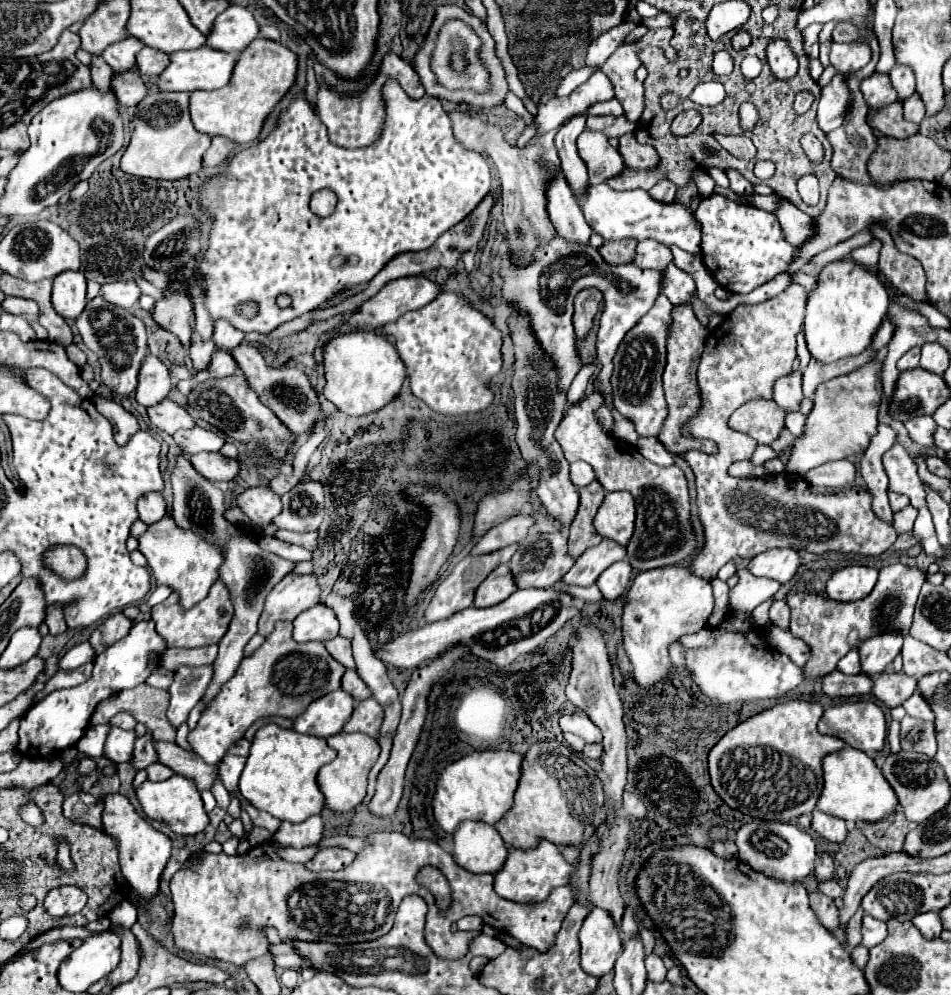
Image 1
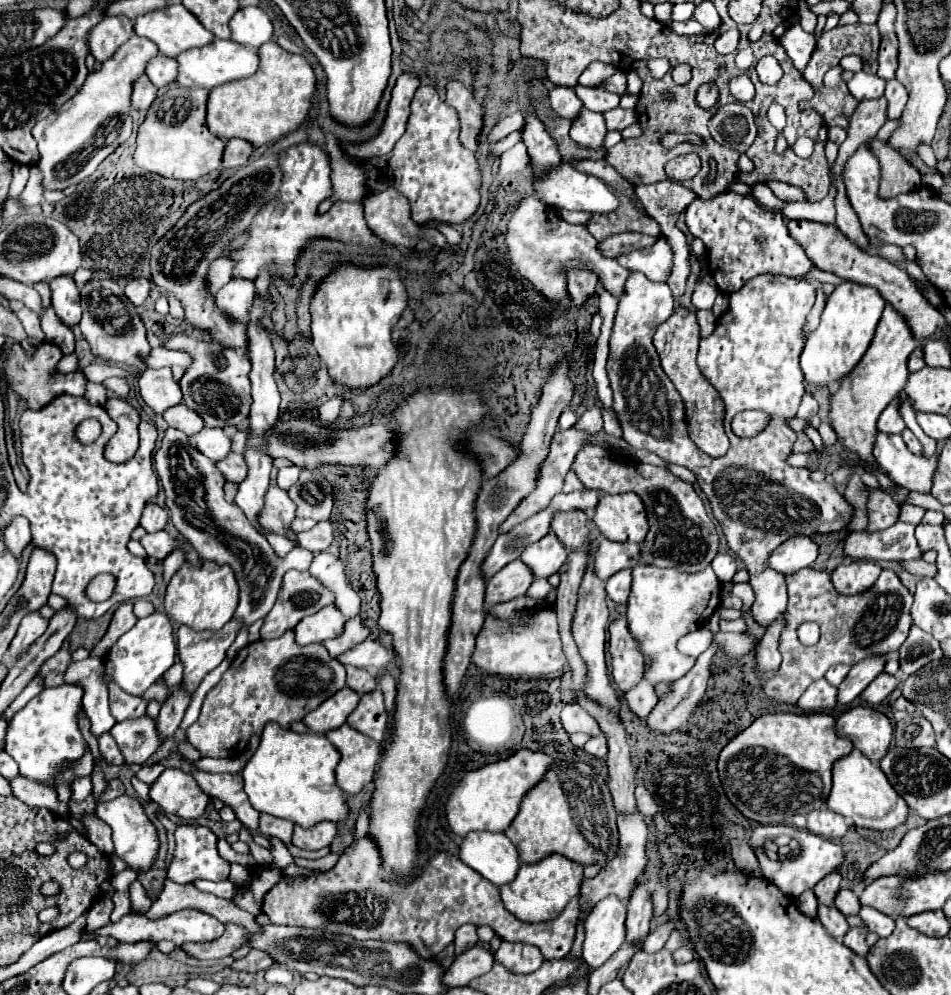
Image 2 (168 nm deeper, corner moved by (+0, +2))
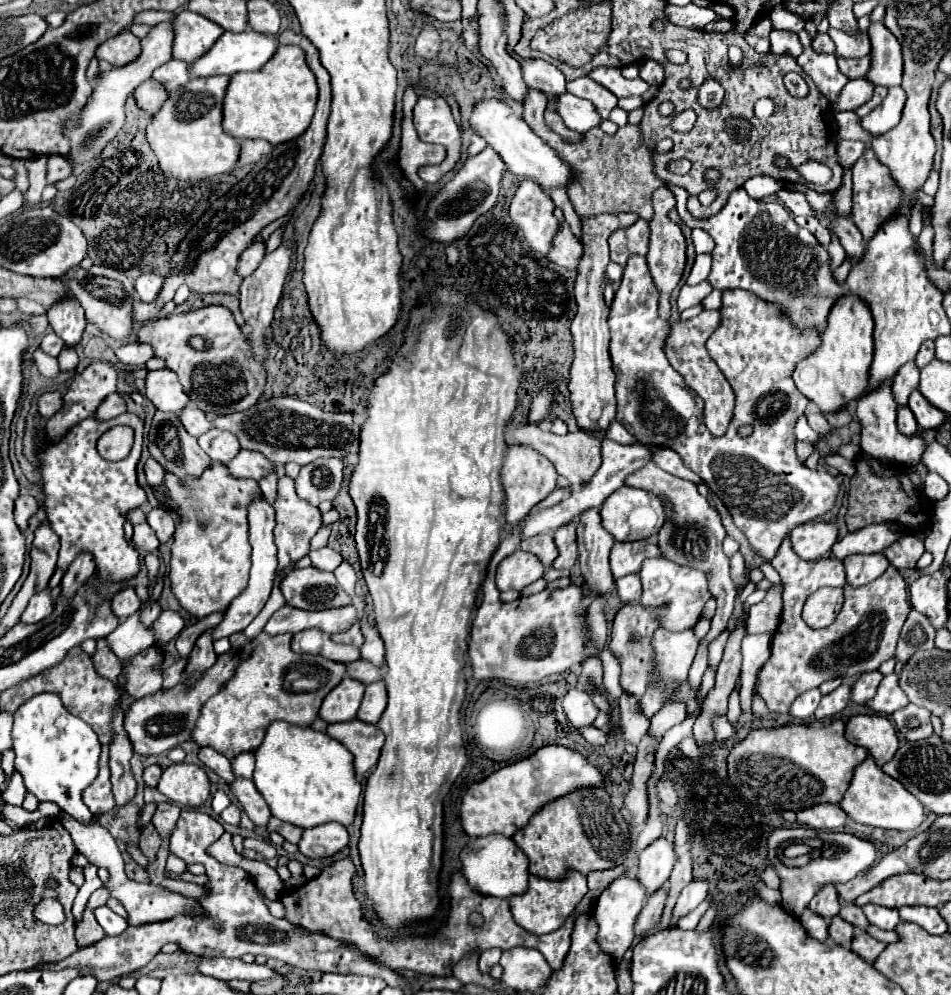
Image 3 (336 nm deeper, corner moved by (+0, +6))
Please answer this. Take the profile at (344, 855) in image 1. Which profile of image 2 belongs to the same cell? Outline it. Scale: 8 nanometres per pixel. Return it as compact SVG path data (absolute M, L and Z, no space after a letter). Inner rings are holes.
M328 854L324 858L318 858L318 860L304 860L304 858L296 858L294 864L298 864L300 868L306 868L306 870L312 870L312 872L328 872L336 866L340 854Z

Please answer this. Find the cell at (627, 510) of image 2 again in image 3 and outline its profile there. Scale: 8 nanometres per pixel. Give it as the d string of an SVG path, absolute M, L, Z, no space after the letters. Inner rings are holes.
M622 486L618 492L610 494L606 498L606 504L600 506L602 514L602 524L604 528L614 536L618 542L628 542L628 540L646 540L654 538L664 524L664 508L662 502L654 492L646 492L642 488L632 488L632 486Z

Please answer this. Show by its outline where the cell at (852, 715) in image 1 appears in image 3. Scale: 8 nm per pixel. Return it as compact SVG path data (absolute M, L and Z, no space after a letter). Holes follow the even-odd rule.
M860 714L850 718L846 722L846 740L866 748L878 766L890 762L898 750L896 728L886 716L876 714Z

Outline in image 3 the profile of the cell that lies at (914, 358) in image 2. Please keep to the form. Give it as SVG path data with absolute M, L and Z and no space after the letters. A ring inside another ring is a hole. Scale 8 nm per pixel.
M926 340L926 342L922 344L918 356L916 356L916 366L918 366L918 368L924 368L924 366L926 366L928 362L932 362L932 360L934 360L934 342L932 342L932 340Z

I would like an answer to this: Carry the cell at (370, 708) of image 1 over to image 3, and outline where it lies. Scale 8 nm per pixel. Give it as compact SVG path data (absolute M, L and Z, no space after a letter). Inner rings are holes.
M382 680L366 686L366 692L364 692L364 700L360 704L360 710L358 710L358 720L362 722L368 722L368 724L376 724L382 716L386 708L386 686Z

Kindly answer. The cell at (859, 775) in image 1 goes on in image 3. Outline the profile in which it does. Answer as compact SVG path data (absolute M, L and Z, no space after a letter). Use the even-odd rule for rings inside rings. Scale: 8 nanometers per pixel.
M868 756L856 770L846 796L842 798L842 810L858 824L888 828L888 830L914 830L926 820L926 810L916 796L912 796L898 780L886 776L882 768Z

